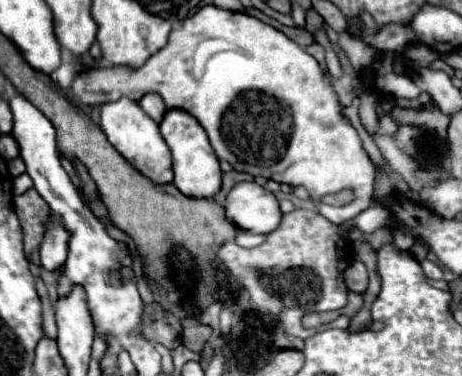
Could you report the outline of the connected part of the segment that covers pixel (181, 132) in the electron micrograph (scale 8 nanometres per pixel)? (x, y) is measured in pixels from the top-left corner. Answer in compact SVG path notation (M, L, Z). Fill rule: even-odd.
M171 108L167 110L163 122L159 124L161 136L167 142L171 154L173 154L173 184L185 194L185 196L195 196L195 198L211 198L219 192L221 188L221 168L219 160L209 144L207 132L203 126L185 110L181 108Z

